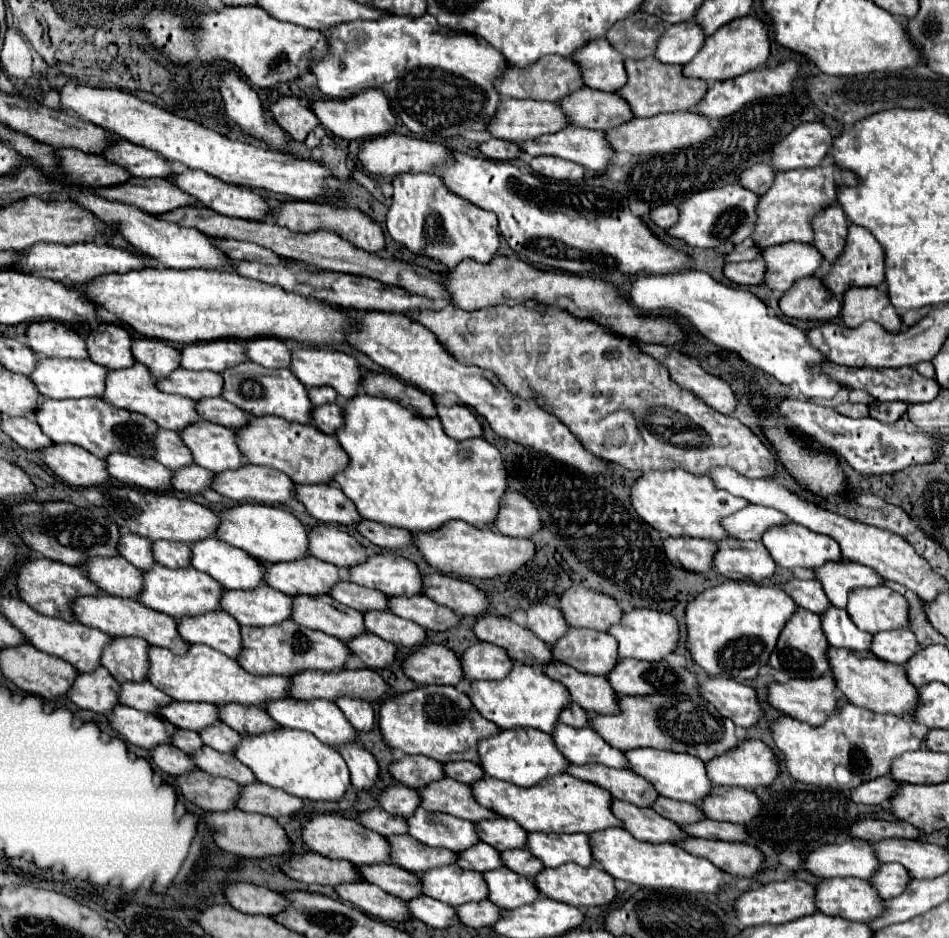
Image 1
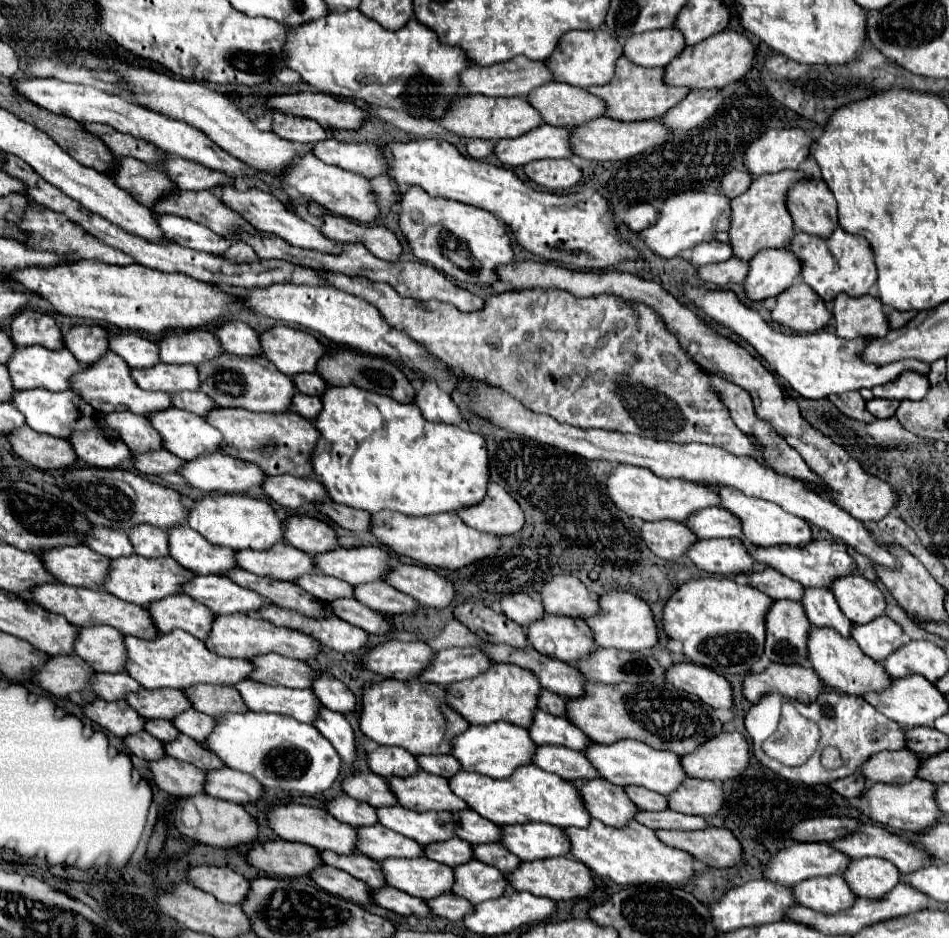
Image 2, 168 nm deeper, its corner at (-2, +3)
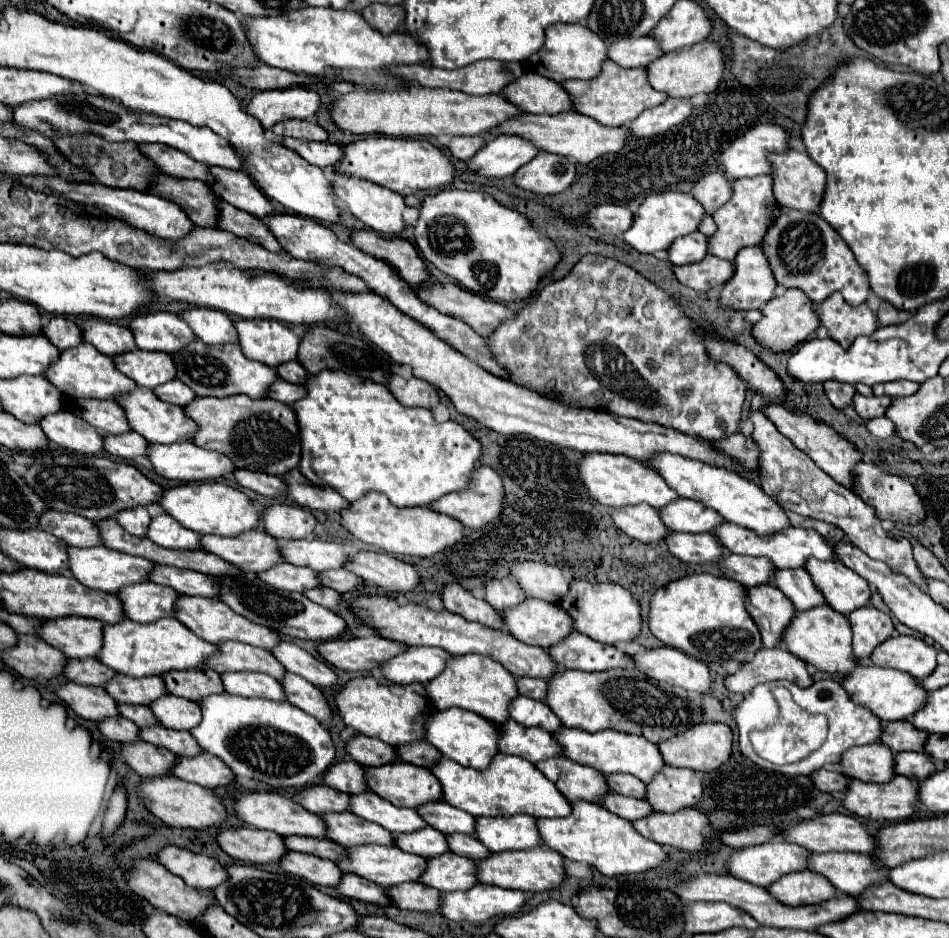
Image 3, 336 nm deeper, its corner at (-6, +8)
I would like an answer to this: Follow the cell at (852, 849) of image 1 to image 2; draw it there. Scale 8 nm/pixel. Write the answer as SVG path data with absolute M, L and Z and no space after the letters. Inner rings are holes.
M793 843L791 847L783 847L763 865L763 877L767 881L777 881L777 885L797 885L799 881L817 877L817 875L833 875L843 873L849 863L849 857L835 851L829 843Z

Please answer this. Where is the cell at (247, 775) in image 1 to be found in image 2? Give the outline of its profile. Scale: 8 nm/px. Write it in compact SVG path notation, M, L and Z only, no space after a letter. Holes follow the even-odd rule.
M179 735L175 741L169 741L163 745L167 755L169 757L175 757L179 761L187 761L203 771L211 771L211 769L221 769L225 767L215 755L213 751L207 749L207 745L203 743L197 743L195 739L191 737L185 737L185 735Z

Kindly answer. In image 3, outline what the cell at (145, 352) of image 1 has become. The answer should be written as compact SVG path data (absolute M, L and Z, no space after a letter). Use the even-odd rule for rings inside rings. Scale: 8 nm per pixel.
M91 318L81 328L83 328L83 340L95 344L95 348L107 356L119 356L137 348L133 332L115 322Z

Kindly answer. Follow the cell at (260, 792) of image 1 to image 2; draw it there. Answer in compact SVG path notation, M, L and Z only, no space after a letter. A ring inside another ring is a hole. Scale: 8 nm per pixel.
M223 767L223 769L207 771L203 791L211 797L243 805L247 801L259 799L263 793L263 787L257 783L257 779L249 777L247 773Z

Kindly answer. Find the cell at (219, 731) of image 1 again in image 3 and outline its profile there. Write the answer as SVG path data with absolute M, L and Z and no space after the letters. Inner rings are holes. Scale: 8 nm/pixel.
M173 694L163 696L163 700L155 700L151 710L165 728L191 730L201 724L201 708L197 708L197 702L189 702Z

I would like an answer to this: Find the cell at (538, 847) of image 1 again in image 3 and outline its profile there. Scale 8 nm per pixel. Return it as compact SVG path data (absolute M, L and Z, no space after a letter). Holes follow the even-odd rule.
M481 816L477 818L475 838L491 852L529 850L543 844L533 816Z

